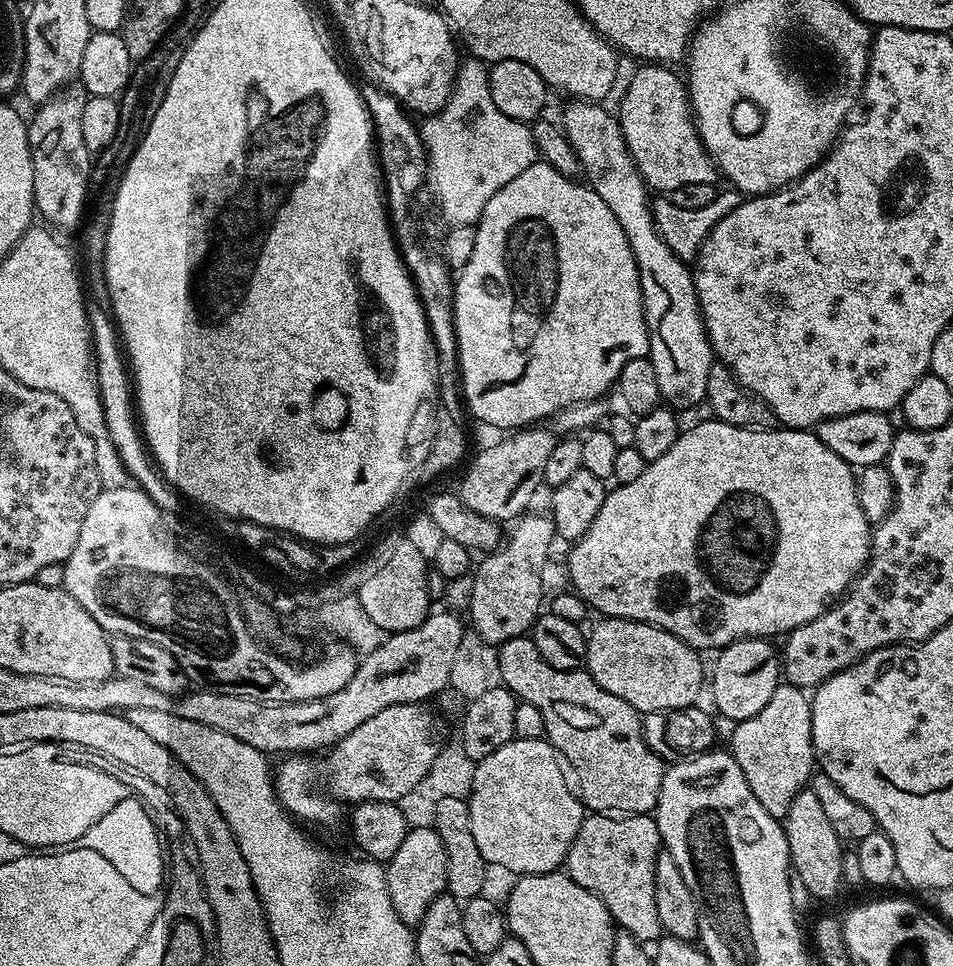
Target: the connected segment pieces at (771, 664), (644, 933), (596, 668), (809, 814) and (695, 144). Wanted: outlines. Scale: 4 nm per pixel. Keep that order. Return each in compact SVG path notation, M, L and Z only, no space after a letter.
M751 636L719 649L715 653L716 665L710 668L711 707L731 722L754 718L782 682L782 656L771 639Z
M588 814L585 815L582 826L578 830L578 834L574 838L574 842L570 846L568 851L568 859L566 861L566 871L568 877L574 882L578 882L578 886L582 886L586 890L590 890L592 893L604 903L606 910L611 914L613 921L623 931L626 931L632 935L632 937L641 942L656 942L661 939L662 929L660 923L658 922L658 909L656 903L654 902L654 864L658 858L658 854L662 851L662 845L660 843L660 831L656 825L655 819L648 814Z
M604 618L593 632L587 633L588 658L586 671L610 694L618 694L622 702L630 702L638 713L661 712L691 708L697 703L700 691L706 688L706 664L700 661L701 653L679 640L674 634L656 628L653 624L643 624L637 620L614 620Z
M811 790L799 792L794 802L790 802L790 810L782 823L792 859L792 869L802 877L803 885L808 889L813 901L834 899L840 888L842 889L842 858L846 848L826 818L818 795Z
M644 62L639 67L624 88L618 119L645 184L656 194L671 194L678 186L693 182L716 184L718 169L696 128L685 81L659 62Z

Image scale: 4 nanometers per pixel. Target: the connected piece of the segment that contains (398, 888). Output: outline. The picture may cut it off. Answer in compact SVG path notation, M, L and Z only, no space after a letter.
M435 827L409 828L394 858L386 861L384 873L386 886L390 890L390 902L394 902L398 918L402 918L402 922L409 926L420 925L430 902L445 895L448 886L446 846L442 846L442 838L436 833Z

